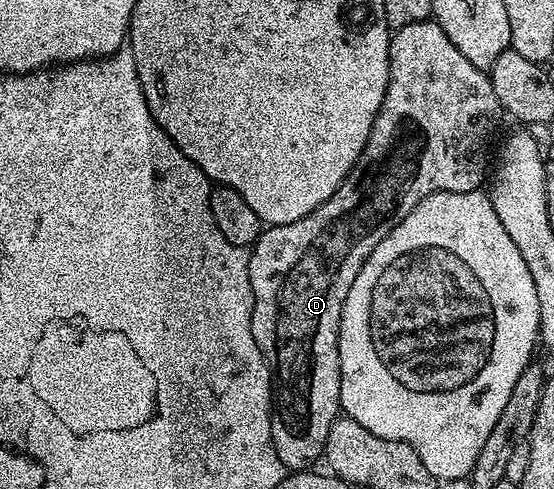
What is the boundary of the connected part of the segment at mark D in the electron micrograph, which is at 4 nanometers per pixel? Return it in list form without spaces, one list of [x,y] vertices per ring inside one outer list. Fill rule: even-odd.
[[[426,20],[407,24],[403,28],[393,30],[389,40],[389,83],[383,104],[375,116],[375,124],[359,160],[351,168],[351,172],[339,184],[339,188],[329,197],[326,202],[319,204],[315,212],[303,216],[303,220],[295,220],[291,224],[282,226],[270,226],[262,229],[260,236],[249,250],[249,275],[251,276],[251,292],[253,293],[253,311],[251,312],[251,332],[255,336],[255,344],[265,357],[265,363],[269,365],[269,376],[273,387],[273,404],[271,407],[271,440],[275,444],[275,452],[279,460],[285,465],[286,471],[305,472],[316,458],[320,459],[325,452],[327,436],[331,432],[331,424],[342,413],[341,409],[341,369],[339,368],[339,344],[337,333],[341,327],[341,306],[347,300],[347,292],[351,292],[351,284],[355,284],[355,276],[359,276],[359,268],[375,252],[375,244],[395,228],[427,196],[435,192],[471,192],[481,190],[487,178],[487,166],[485,161],[489,158],[489,141],[493,138],[493,129],[497,126],[497,114],[499,107],[495,88],[491,84],[486,71],[475,68],[451,40],[447,40],[447,32],[435,20]]]

